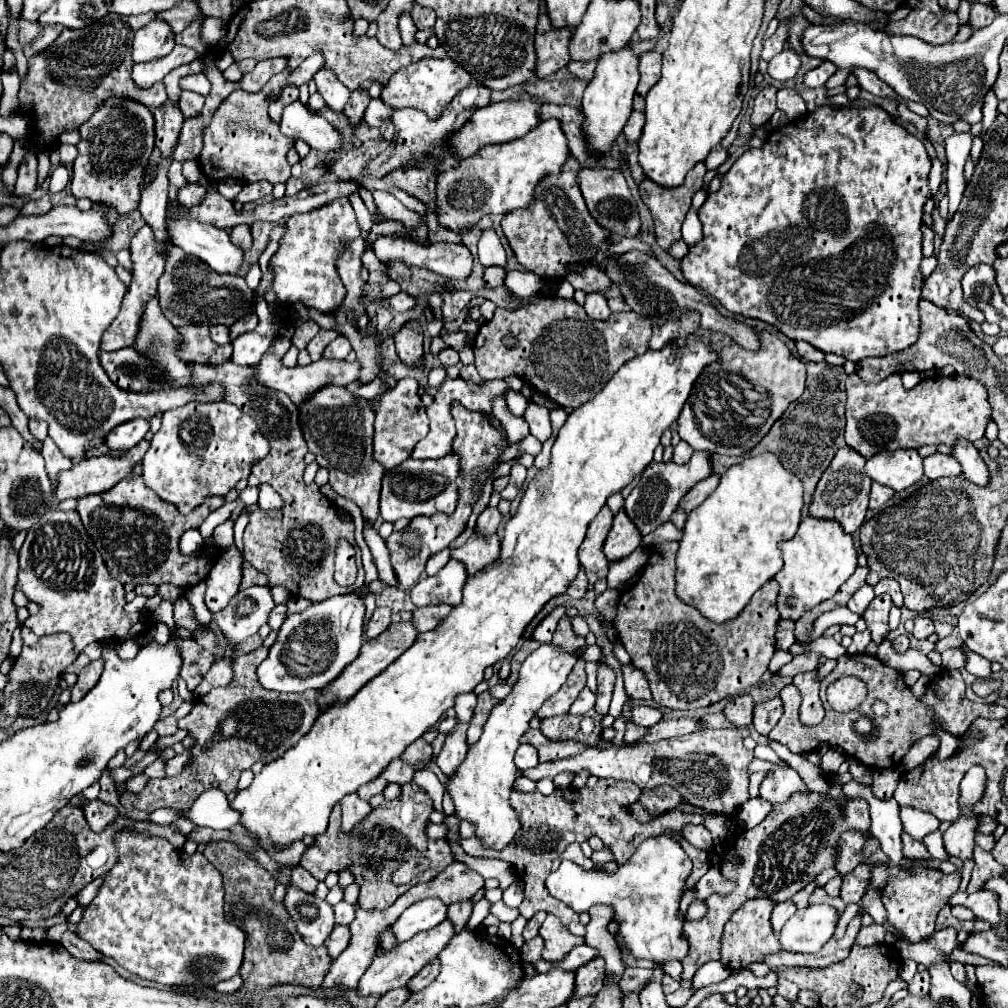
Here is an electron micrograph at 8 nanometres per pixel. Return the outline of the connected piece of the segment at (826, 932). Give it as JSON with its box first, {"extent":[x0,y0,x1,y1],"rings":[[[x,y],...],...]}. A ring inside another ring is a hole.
{"extent":[780,904,838,952],"rings":[[[810,904],[798,910],[782,928],[780,944],[788,952],[818,952],[838,926],[838,910],[832,904]]]}

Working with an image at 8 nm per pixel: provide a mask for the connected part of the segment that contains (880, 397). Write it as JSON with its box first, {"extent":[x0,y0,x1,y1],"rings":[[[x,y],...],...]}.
{"extent":[846,374,990,458],"rings":[[[850,374],[846,378],[846,444],[854,448],[864,458],[870,458],[884,450],[898,448],[920,448],[924,444],[946,444],[954,446],[954,440],[962,438],[968,442],[978,442],[984,436],[986,424],[990,422],[990,404],[986,388],[970,376],[938,376],[926,378],[912,390],[904,390],[900,374],[890,374],[880,384],[866,384],[858,376]]]}

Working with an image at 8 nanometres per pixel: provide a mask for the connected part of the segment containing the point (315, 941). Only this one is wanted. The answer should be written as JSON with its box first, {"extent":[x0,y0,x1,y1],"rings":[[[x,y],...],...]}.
{"extent":[284,886,334,946],"rings":[[[288,886],[284,906],[296,922],[302,940],[308,946],[322,946],[334,928],[334,908],[326,900],[318,900],[294,886]]]}

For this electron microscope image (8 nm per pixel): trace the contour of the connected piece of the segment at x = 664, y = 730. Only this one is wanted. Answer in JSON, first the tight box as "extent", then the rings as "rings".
{"extent":[644,718,700,742],"rings":[[[664,718],[658,724],[654,724],[652,728],[648,728],[648,732],[644,734],[644,742],[658,742],[664,738],[676,738],[676,736],[684,736],[684,734],[698,732],[698,730],[700,730],[700,724],[696,720]]]}

